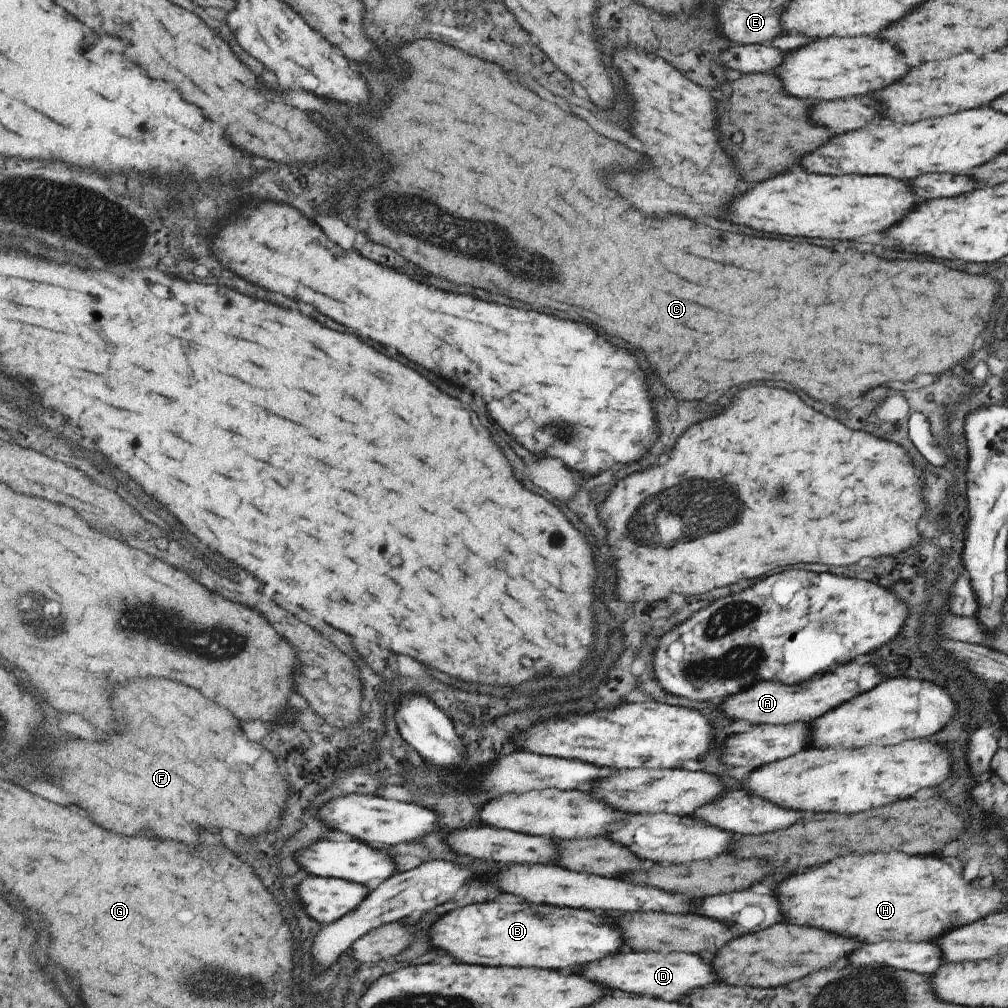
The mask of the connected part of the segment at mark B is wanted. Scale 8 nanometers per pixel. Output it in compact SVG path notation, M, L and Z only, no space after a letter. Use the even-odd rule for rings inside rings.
M483 902L465 906L445 914L435 926L431 928L431 942L435 948L441 950L461 962L467 964L485 964L485 966L533 966L533 968L547 968L547 970L565 970L573 972L581 962L593 962L621 946L621 934L617 930L615 940L615 926L611 918L587 909L574 909L569 907L535 906L527 902Z

